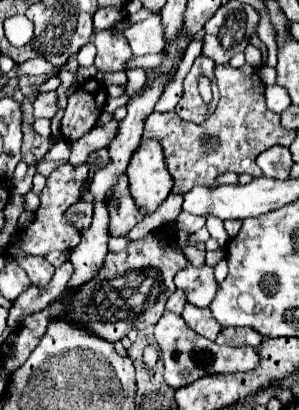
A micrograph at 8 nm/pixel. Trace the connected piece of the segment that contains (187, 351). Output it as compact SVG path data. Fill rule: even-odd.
M166 311L160 321L156 323L154 337L162 349L166 373L164 379L174 389L184 387L208 373L234 373L234 371L250 371L258 365L258 353L252 347L230 347L230 345L218 345L206 337L200 337L196 331L192 331L184 319L176 313Z

